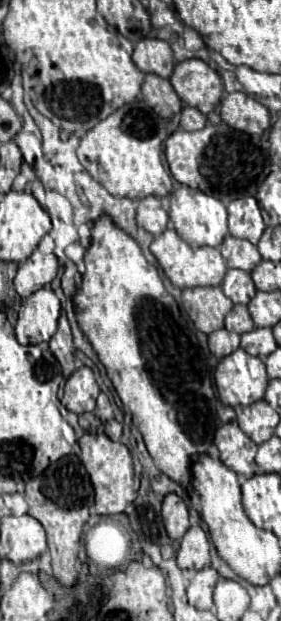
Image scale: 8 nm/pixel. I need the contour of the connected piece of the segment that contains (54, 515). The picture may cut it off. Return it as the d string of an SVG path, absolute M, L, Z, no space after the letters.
M69 455L69 459L59 459L51 463L41 475L31 479L25 489L25 499L29 505L29 515L35 517L47 531L47 545L53 559L53 575L55 579L71 587L77 581L77 551L83 533L83 525L89 519L89 507L93 503L93 485L83 463L77 455Z

